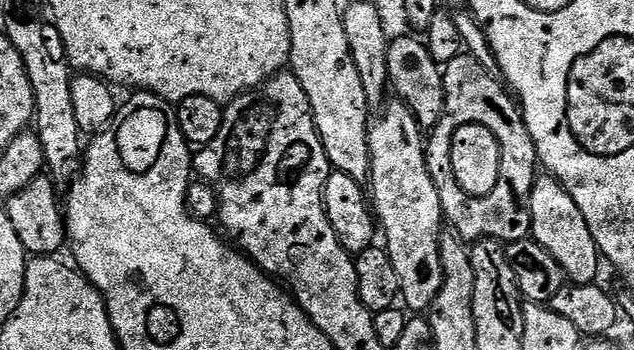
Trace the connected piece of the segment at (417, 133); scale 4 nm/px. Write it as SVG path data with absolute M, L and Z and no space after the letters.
M393 102L385 104L381 112L383 115L373 120L370 129L368 187L372 192L372 210L380 224L381 234L382 231L386 234L384 240L386 252L388 257L392 257L396 277L400 277L401 302L403 304L406 302L414 310L411 312L426 313L429 312L432 301L436 301L436 293L440 293L440 285L444 281L444 269L440 265L440 237L444 230L444 216L440 205L440 193L432 181L432 173L428 173L424 128L418 124L416 117L406 108L405 103Z

